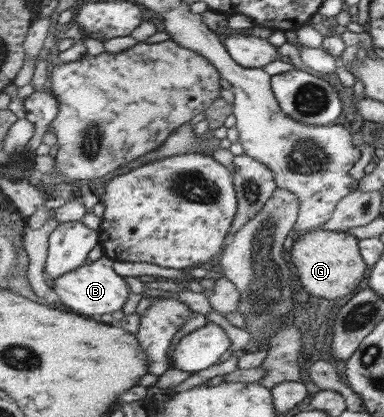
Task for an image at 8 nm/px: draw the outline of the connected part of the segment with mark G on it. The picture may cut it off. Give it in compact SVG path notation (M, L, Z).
M311 230L287 244L290 261L296 267L296 283L310 295L335 301L348 295L364 275L366 264L357 246L357 239L344 232Z

